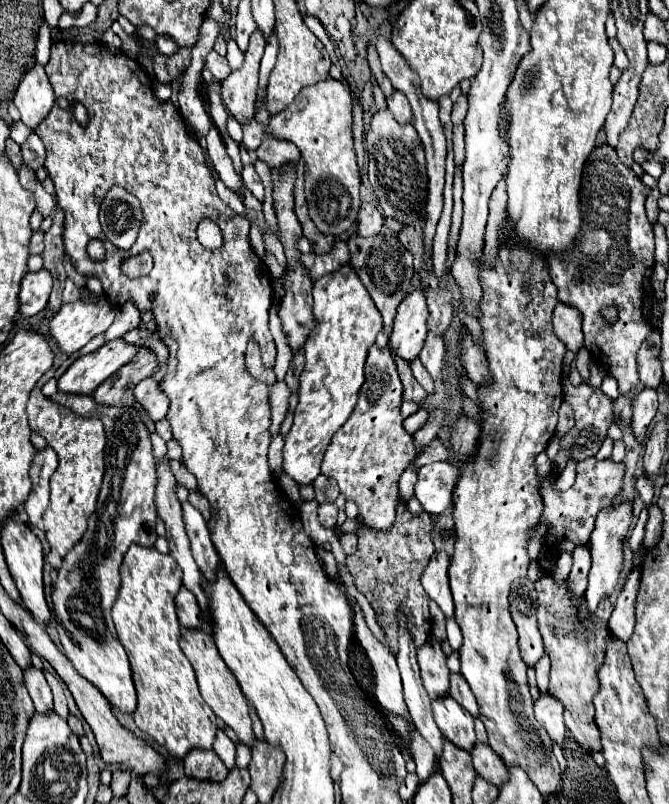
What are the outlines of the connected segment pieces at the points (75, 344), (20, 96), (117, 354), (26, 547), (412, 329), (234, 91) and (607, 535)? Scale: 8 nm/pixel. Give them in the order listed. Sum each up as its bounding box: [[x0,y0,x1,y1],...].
[[49,296,117,355],[13,65,55,131],[57,339,139,395],[1,515,51,625],[389,289,427,363],[221,31,265,125],[585,501,631,609]]

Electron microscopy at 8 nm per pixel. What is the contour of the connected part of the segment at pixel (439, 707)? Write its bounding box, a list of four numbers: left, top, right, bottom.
[431,697,477,751]

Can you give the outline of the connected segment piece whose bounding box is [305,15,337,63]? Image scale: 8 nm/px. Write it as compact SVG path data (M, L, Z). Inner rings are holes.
M307 15L307 17L305 17L305 25L307 25L307 27L313 31L313 35L323 43L323 47L327 49L327 53L329 53L331 61L335 63L335 61L337 61L337 53L335 53L335 47L333 47L333 43L331 43L331 39L329 39L327 31L323 29L323 25L321 25L313 15Z

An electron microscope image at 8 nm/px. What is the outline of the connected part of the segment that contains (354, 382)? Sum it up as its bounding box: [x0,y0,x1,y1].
[283,265,383,485]

